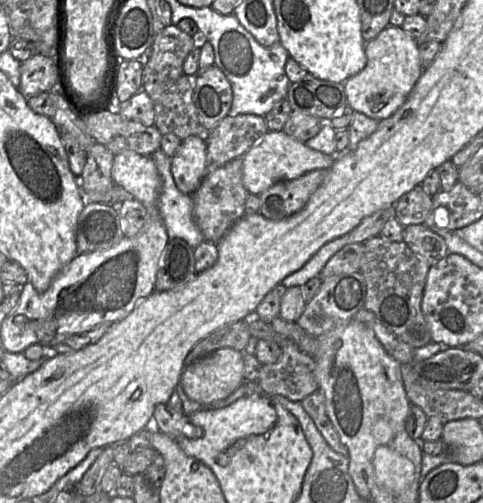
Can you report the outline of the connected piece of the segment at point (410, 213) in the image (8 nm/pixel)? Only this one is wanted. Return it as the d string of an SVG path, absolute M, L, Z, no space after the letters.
M421 185L401 196L395 204L396 218L404 227L425 223L433 205L431 196Z

